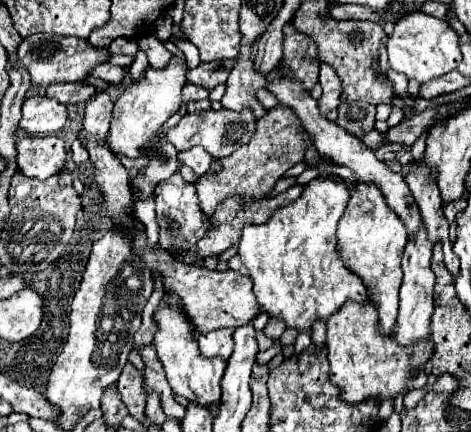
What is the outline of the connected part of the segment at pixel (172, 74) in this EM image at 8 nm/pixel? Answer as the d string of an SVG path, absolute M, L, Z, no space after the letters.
M174 56L166 68L148 68L148 74L140 84L134 82L126 86L126 90L114 104L112 124L108 132L108 146L114 154L140 158L146 146L156 140L156 134L162 128L162 124L180 108L180 90L186 84L186 70L186 64Z

